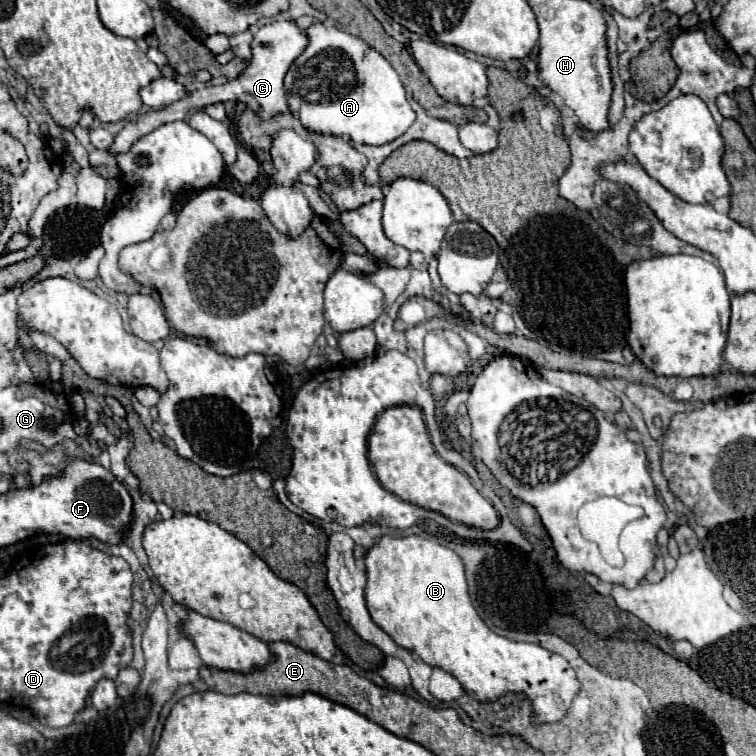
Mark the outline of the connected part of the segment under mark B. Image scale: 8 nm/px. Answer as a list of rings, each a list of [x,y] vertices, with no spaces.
[[[409,535],[403,539],[393,537],[381,537],[375,547],[367,551],[365,557],[367,565],[367,587],[365,587],[365,601],[367,609],[373,617],[373,621],[387,633],[391,639],[417,653],[425,663],[431,667],[439,667],[447,673],[451,673],[467,691],[467,695],[475,697],[481,703],[497,701],[499,697],[507,693],[525,693],[531,699],[533,725],[541,723],[555,723],[563,719],[571,707],[573,697],[581,691],[581,683],[573,671],[573,667],[567,663],[565,657],[551,653],[535,643],[519,643],[511,641],[507,637],[495,635],[479,617],[475,611],[469,591],[467,591],[467,579],[465,579],[465,567],[461,557],[425,537]]]

